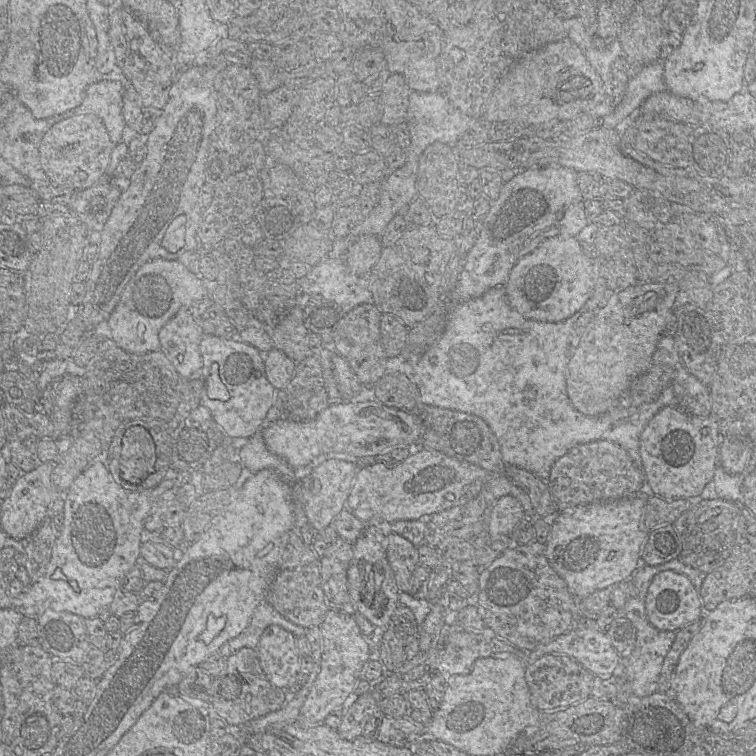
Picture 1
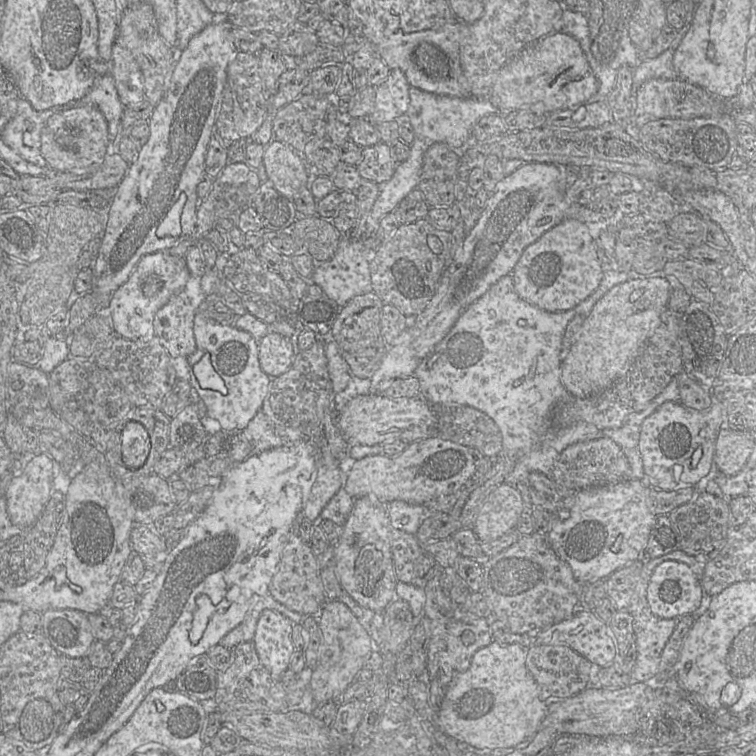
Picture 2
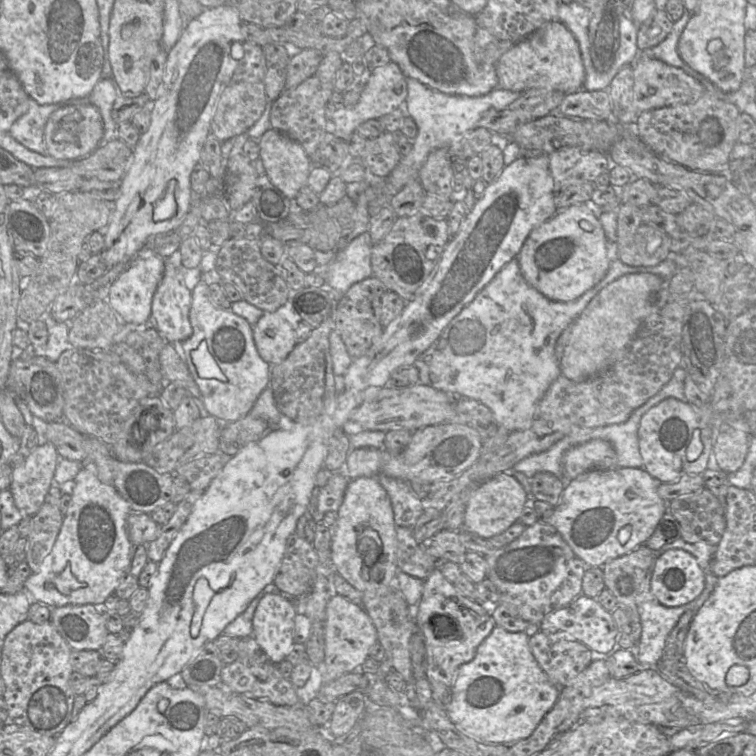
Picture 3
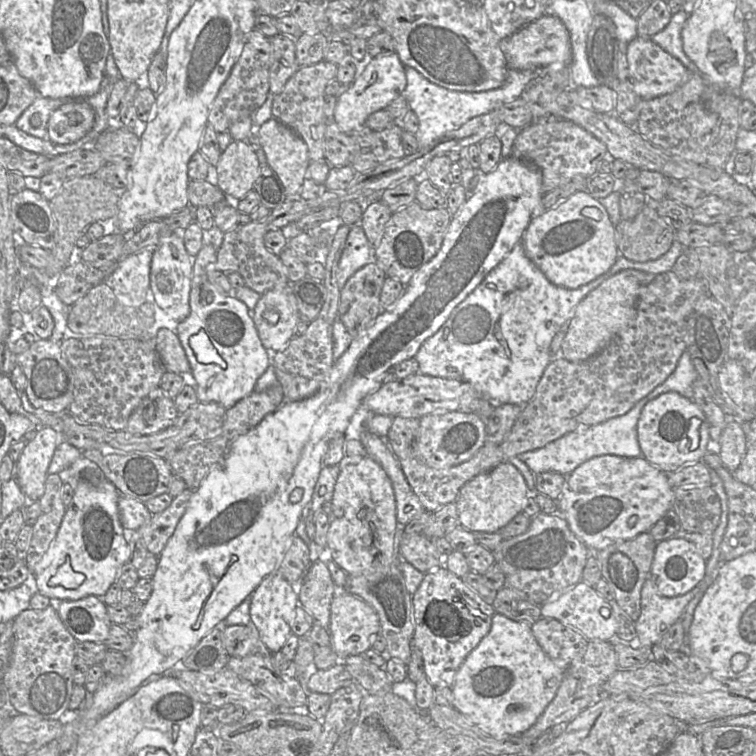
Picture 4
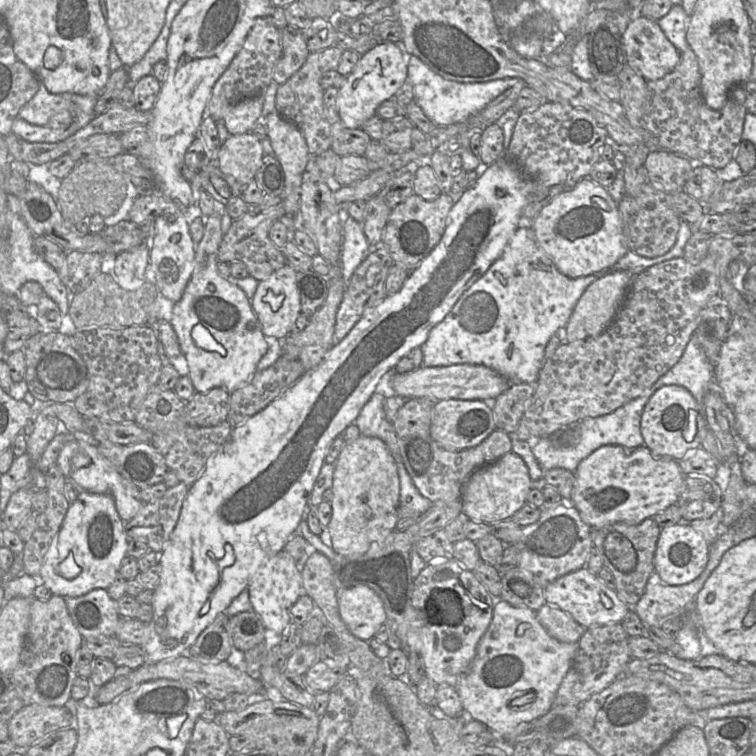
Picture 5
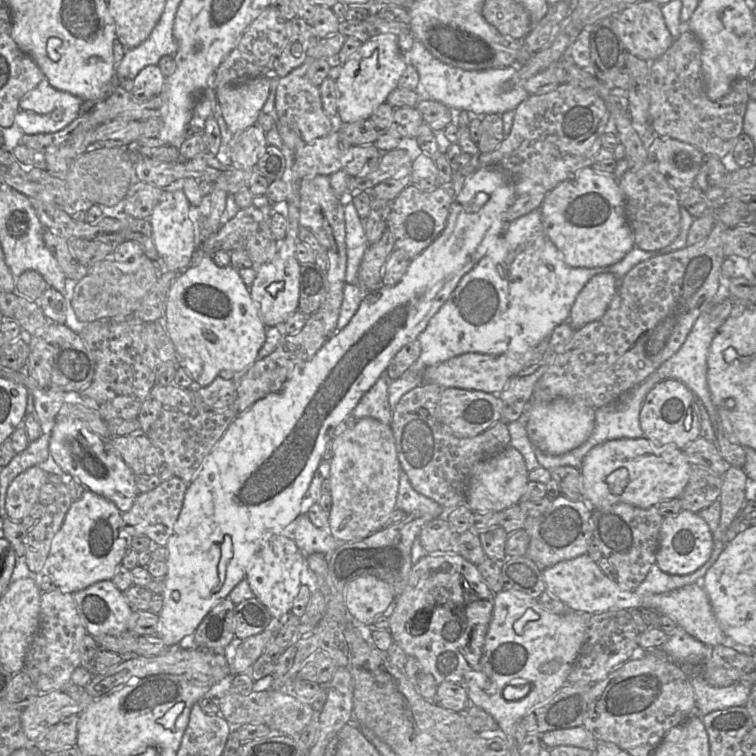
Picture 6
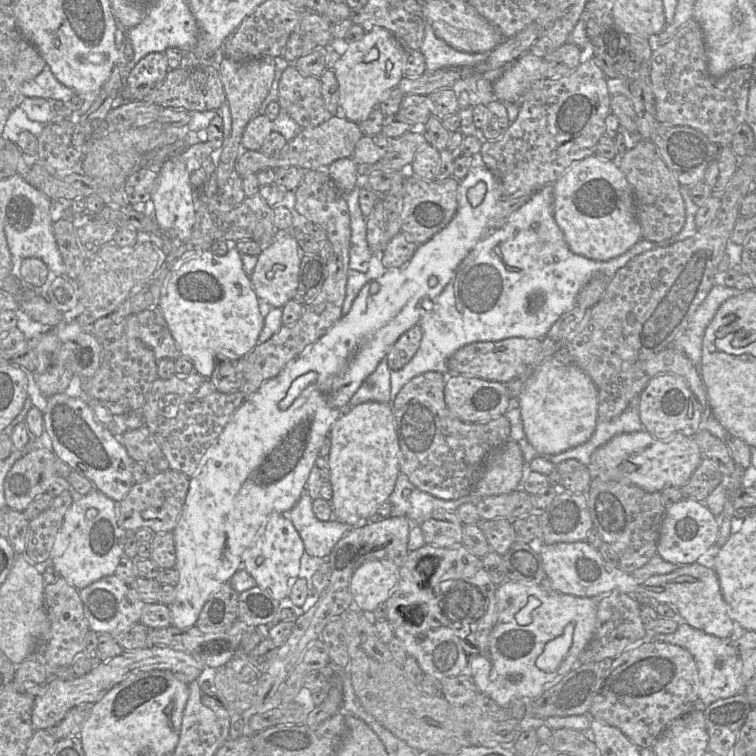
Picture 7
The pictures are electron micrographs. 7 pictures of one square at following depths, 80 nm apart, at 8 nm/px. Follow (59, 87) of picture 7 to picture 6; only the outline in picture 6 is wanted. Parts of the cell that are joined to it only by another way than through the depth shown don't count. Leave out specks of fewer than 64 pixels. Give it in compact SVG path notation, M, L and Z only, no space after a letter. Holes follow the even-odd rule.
M44 77L34 89L23 95L19 107L20 110L38 114L50 114L54 109L62 109L63 118L57 123L64 128L79 116L82 103L81 98L52 87Z

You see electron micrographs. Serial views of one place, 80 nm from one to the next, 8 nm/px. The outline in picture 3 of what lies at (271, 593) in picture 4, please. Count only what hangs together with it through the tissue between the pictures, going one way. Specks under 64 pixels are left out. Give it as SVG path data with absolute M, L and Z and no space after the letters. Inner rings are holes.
M278 591L265 593L255 609L252 636L274 664L287 659L293 649L296 613L295 601Z

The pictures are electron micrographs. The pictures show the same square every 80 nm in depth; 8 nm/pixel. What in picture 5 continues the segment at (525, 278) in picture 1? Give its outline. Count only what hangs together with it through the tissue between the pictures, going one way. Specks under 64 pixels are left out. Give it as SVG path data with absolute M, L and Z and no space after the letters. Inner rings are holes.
M589 176L544 206L532 221L532 230L538 247L569 278L609 270L628 251L618 204Z

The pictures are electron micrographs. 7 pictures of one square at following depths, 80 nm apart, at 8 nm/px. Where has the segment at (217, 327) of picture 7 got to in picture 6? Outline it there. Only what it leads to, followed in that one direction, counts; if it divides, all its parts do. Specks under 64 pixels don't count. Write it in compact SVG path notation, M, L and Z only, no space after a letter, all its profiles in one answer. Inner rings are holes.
M201 249L196 251L196 259L172 282L164 316L167 332L179 357L179 365L188 371L195 387L207 387L222 371L241 376L257 360L266 340L266 325L260 318L250 289L244 284L237 269L231 265L217 266L213 257Z

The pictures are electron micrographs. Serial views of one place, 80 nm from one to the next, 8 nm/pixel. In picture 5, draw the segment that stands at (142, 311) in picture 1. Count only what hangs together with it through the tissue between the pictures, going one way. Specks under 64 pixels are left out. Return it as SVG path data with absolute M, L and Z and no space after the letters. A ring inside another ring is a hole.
M146 239L140 246L121 252L115 256L112 269L117 282L128 290L138 289L146 280L149 264L149 243Z

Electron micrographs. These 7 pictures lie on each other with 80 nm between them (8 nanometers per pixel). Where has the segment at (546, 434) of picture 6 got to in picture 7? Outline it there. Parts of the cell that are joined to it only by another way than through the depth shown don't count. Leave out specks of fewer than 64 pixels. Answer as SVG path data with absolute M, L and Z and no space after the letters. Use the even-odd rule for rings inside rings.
M557 357L546 360L527 379L519 396L526 437L542 456L552 456L586 443L598 422L599 391L578 366Z

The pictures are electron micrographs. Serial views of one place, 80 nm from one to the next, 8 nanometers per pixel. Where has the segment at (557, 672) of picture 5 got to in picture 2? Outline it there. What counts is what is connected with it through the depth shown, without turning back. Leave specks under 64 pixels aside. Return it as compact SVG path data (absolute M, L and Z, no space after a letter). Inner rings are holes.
M493 640L474 654L469 669L456 674L446 688L438 711L439 724L449 736L477 749L506 749L530 741L546 717L549 704L540 696L539 688L526 665L528 648L518 644L502 644Z

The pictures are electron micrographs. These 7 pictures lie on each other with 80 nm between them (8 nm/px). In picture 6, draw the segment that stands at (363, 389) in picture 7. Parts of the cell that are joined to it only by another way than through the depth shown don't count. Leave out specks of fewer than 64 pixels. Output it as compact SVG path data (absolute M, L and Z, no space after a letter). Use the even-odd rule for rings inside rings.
M381 376L361 397L350 419L355 423L361 418L374 418L383 424L391 425L392 413L388 400L389 380Z

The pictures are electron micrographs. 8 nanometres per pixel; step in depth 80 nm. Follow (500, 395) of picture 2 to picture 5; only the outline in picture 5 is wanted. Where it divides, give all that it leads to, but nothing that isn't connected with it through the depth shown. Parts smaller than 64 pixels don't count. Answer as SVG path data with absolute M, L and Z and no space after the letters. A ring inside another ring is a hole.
M680 220L676 241L665 254L648 258L628 250L612 267L608 268L609 270L569 278L562 274L552 260L538 247L532 226L519 226L505 246L502 255L460 296L445 318L430 330L426 341L420 346L423 356L422 366L479 364L493 369L510 384L537 384L540 371L546 361L545 347L549 339L560 329L565 328L579 298L592 282L607 272L627 271L637 274L652 265L681 257L691 234L691 225Z

